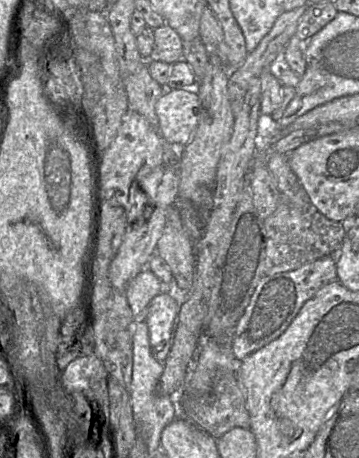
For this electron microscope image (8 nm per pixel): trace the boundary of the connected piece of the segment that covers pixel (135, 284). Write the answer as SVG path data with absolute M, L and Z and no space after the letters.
M149 268L137 274L127 284L125 291L134 318L143 316L150 301L161 292L175 294L181 302L187 295L187 292L178 289L174 278L171 284L164 285Z

